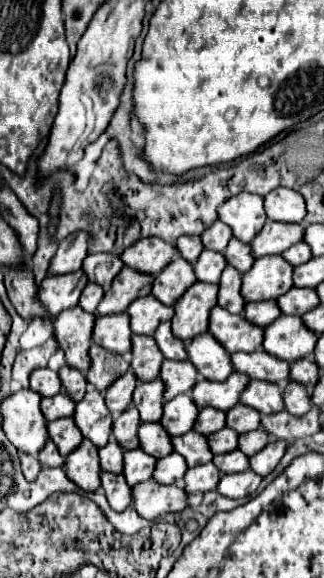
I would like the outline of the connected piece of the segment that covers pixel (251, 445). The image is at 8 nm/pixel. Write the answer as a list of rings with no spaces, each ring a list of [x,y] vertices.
[[[256,428],[252,432],[246,432],[246,434],[240,434],[238,436],[238,450],[242,450],[248,456],[252,456],[252,454],[260,452],[266,446],[266,442],[268,442],[266,430]]]

